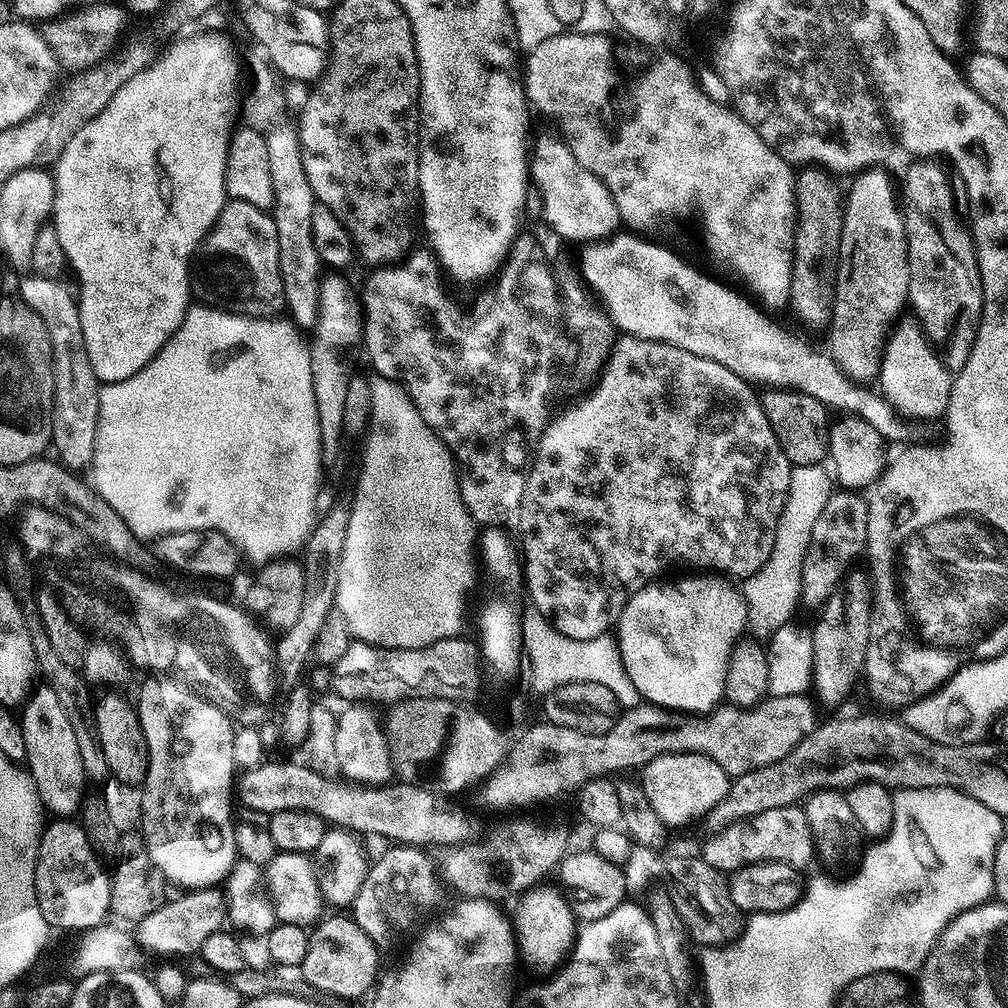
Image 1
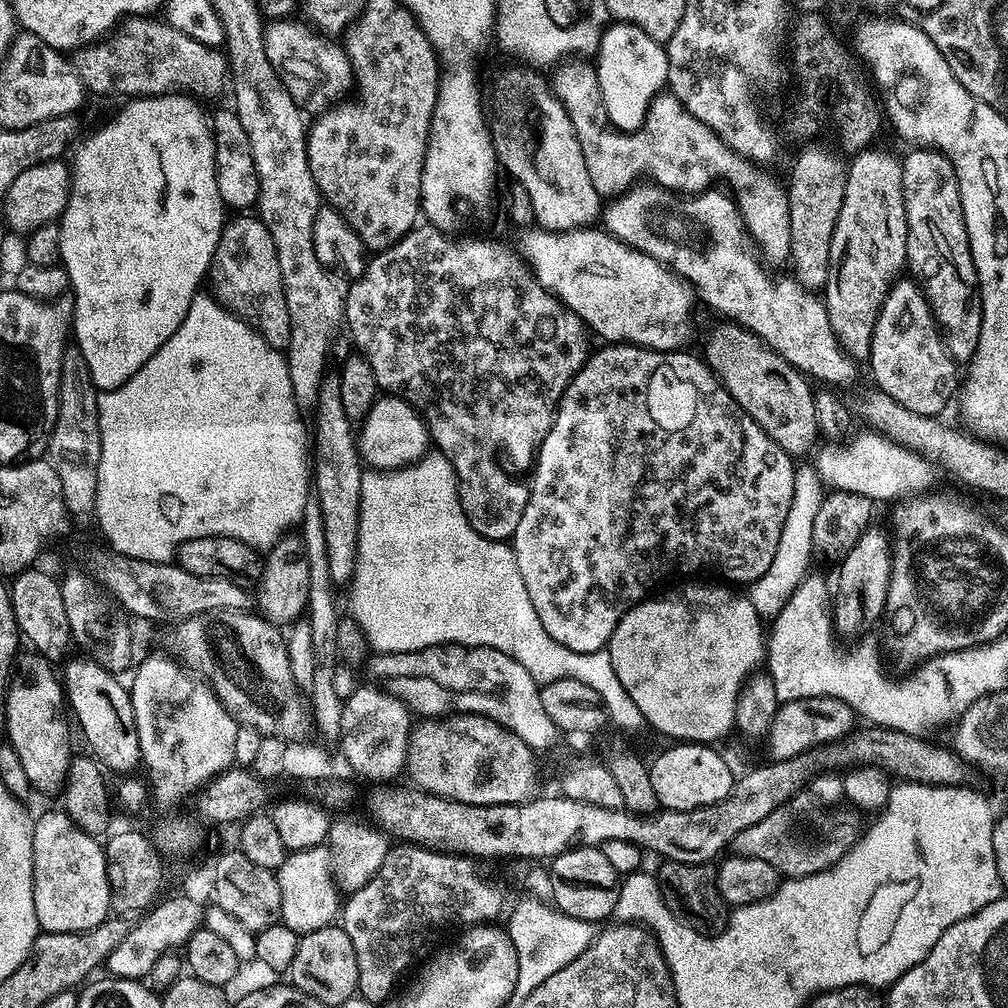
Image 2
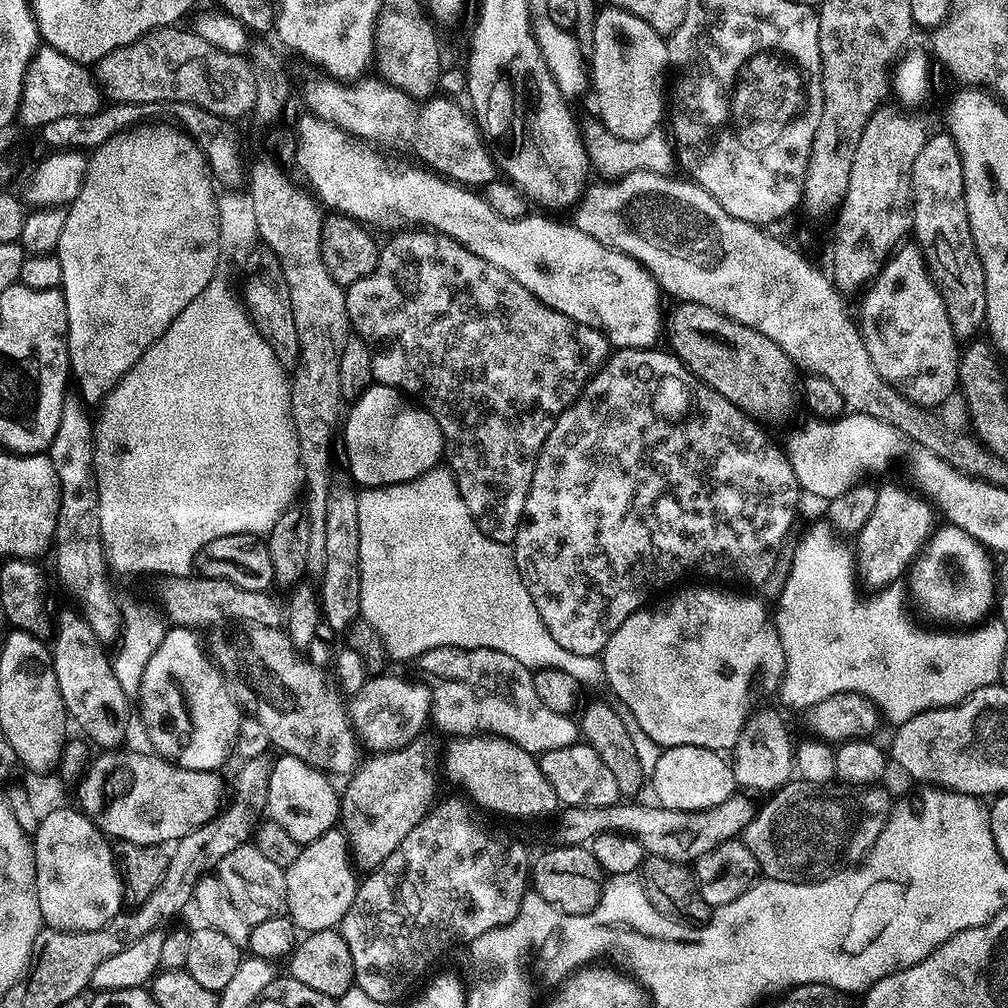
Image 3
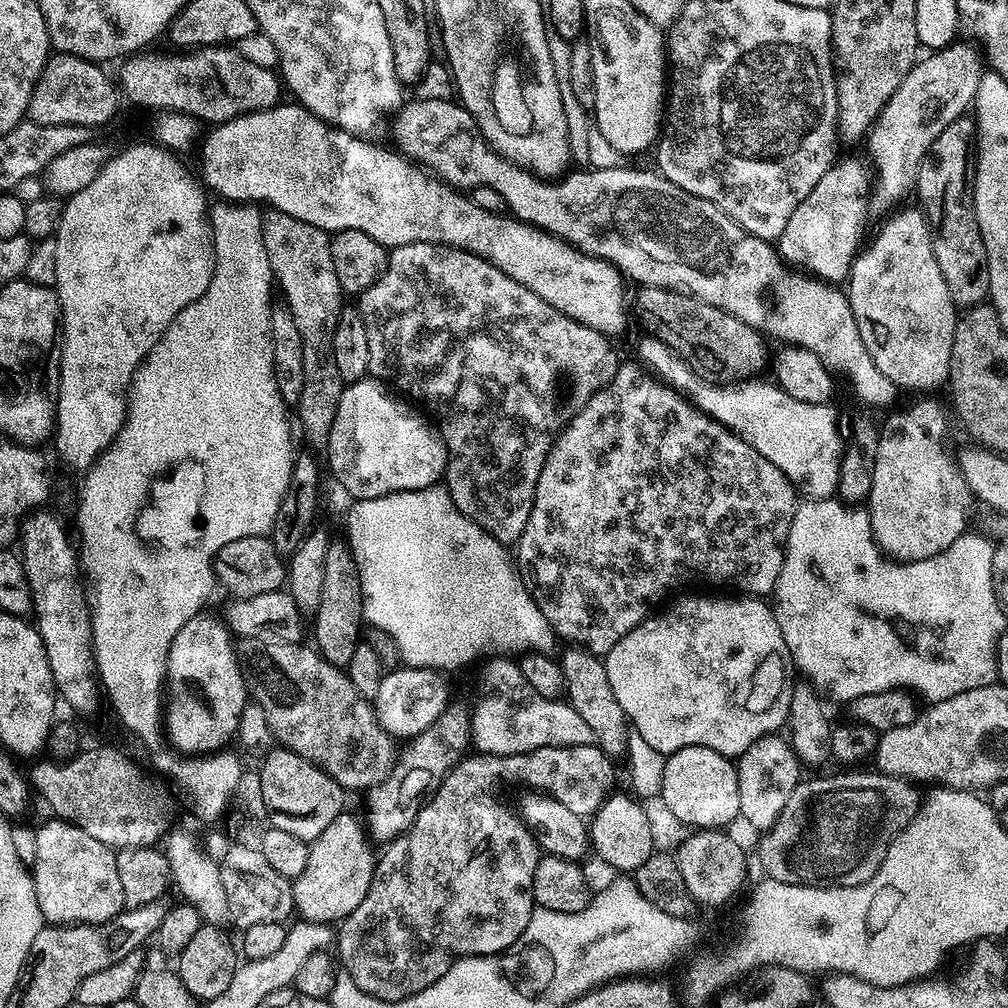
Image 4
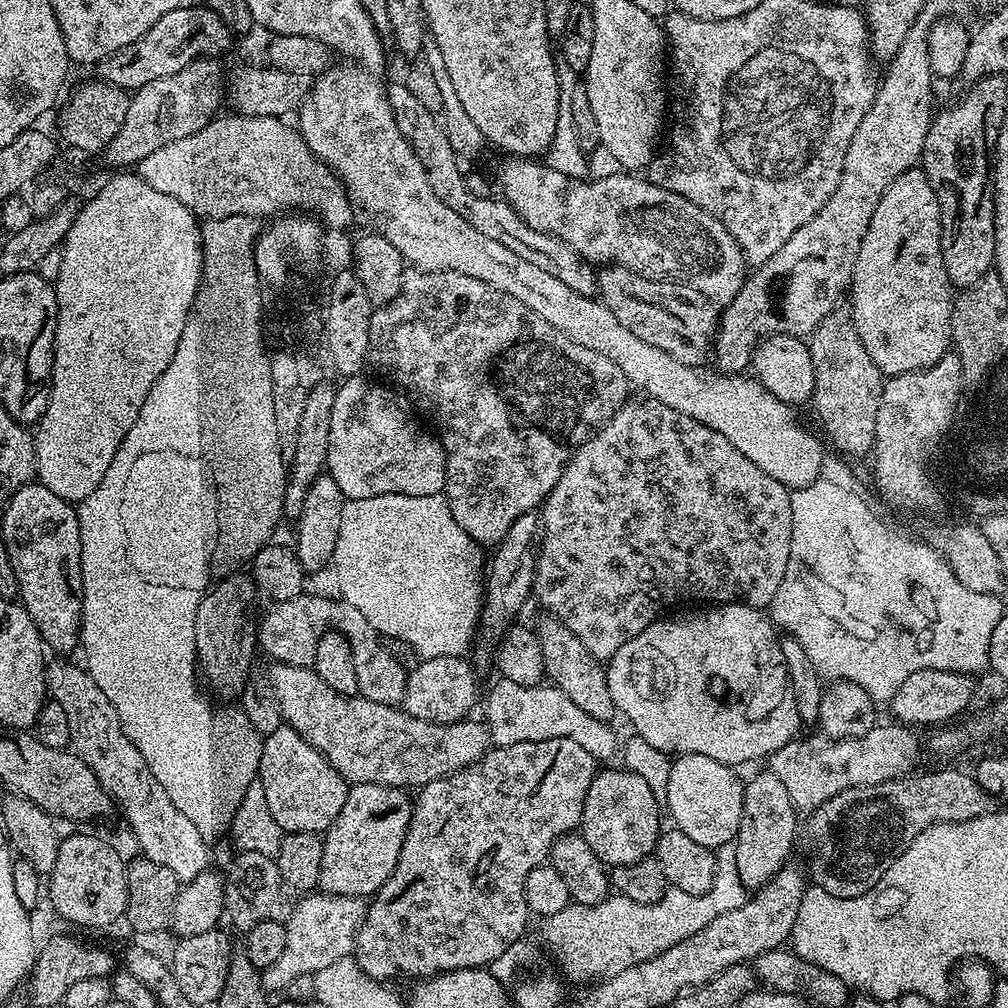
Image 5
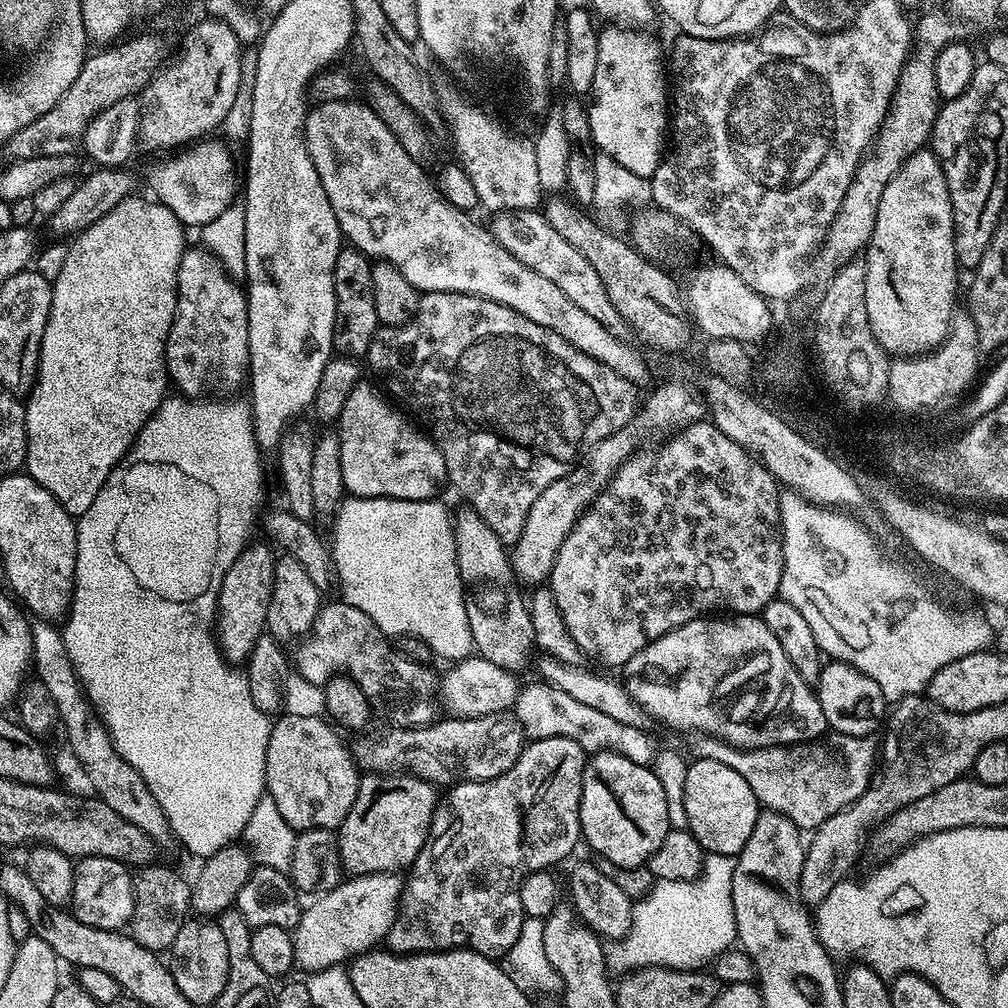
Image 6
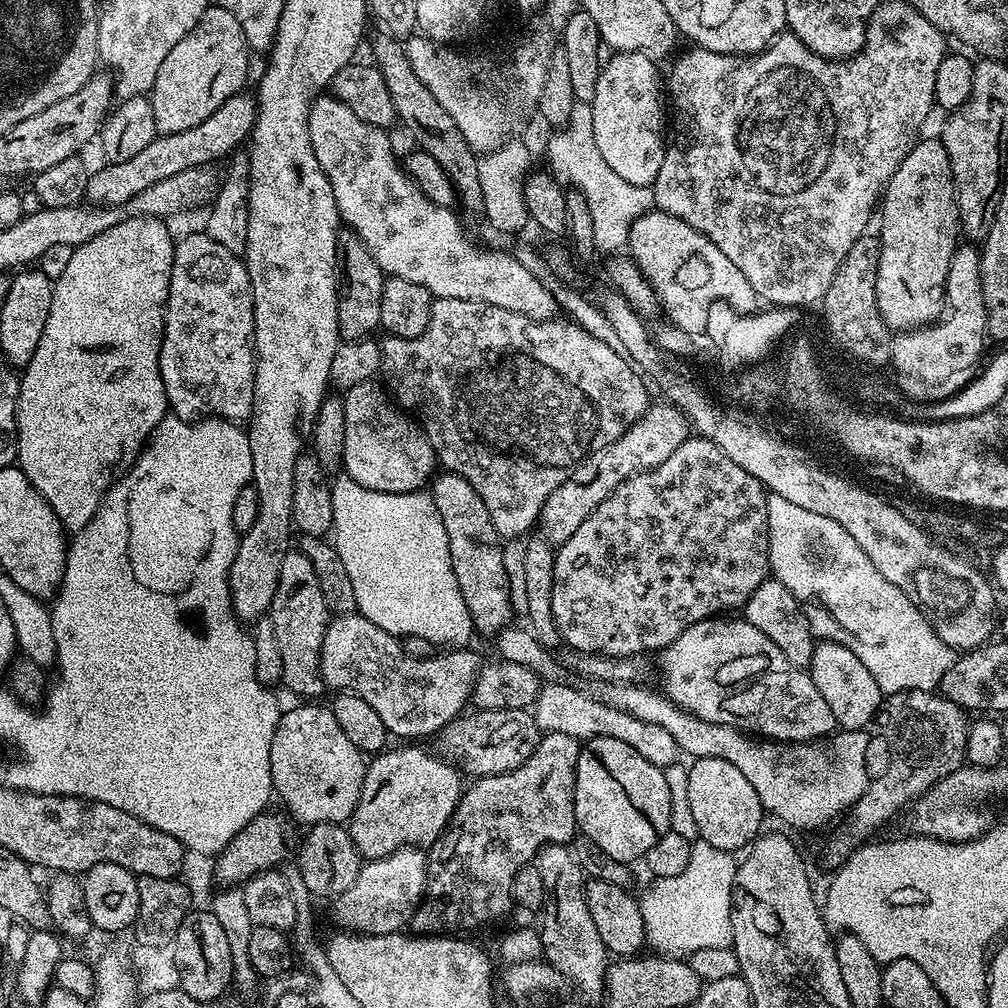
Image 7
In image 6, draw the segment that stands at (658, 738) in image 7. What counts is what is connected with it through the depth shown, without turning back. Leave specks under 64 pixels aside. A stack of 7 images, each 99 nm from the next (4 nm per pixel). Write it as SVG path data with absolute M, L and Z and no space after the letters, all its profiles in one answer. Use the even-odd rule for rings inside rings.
M543 682L528 684L519 689L514 703L514 715L520 729L529 741L541 740L542 738L570 738L582 746L585 753L595 754L597 752L617 752L630 762L639 764L651 763L654 755L654 747L648 741L647 731L644 728L626 726L622 722L617 722L615 718L609 718L607 714L602 714L602 710L594 710L591 706L584 705L570 698L562 690Z

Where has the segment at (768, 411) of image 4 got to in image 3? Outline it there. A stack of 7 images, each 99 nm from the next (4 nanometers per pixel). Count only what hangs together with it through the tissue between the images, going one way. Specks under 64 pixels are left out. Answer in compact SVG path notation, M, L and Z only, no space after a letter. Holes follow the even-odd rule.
M861 412L841 415L835 419L809 418L801 428L796 428L788 436L786 455L794 474L798 478L801 489L812 496L817 496L821 502L838 498L863 476L864 468L868 472L880 472L896 456L896 440L898 433L894 426L882 422L878 418L870 418Z

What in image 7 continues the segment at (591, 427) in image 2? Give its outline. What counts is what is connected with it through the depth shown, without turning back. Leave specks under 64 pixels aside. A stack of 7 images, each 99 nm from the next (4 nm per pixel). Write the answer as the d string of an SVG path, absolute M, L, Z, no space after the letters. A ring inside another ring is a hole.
M697 434L689 435L686 442L682 442L682 446L678 446L678 450L674 450L674 454L670 454L670 458L666 458L666 462L662 462L662 466L652 469L651 472L639 472L637 476L632 476L626 482L622 482L622 486L618 486L618 490L614 490L614 494L610 494L610 498L606 498L606 502L602 502L602 506L598 506L598 510L594 510L594 514L590 514L590 518L586 518L586 522L582 522L582 526L578 526L578 530L574 530L574 534L570 534L570 538L565 544L559 545L556 552L556 561L554 562L554 594L552 595L552 605L554 606L554 622L560 631L561 641L580 654L595 654L597 656L639 656L641 654L649 654L657 648L663 650L671 646L678 634L682 634L682 630L686 630L692 624L697 624L700 620L706 620L717 615L719 608L736 608L743 609L748 599L754 594L754 590L758 590L758 586L762 586L764 581L769 579L770 565L768 562L768 497L763 484L758 480L754 480L752 475L746 470L742 470L742 466L738 466L738 462L730 462L730 458L726 458L726 454L714 442L707 440L704 436Z

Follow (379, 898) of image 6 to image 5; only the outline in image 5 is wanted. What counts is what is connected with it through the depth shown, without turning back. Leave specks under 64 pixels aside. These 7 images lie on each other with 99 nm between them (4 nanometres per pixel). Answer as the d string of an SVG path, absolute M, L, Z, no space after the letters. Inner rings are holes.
M301 895L292 905L292 913L286 921L286 951L278 958L278 962L274 962L274 966L263 969L262 972L262 983L269 993L283 993L288 984L298 978L299 975L315 977L318 970L326 970L326 966L331 966L332 963L353 955L356 935L360 929L360 923L364 920L365 901L358 896L316 895Z

